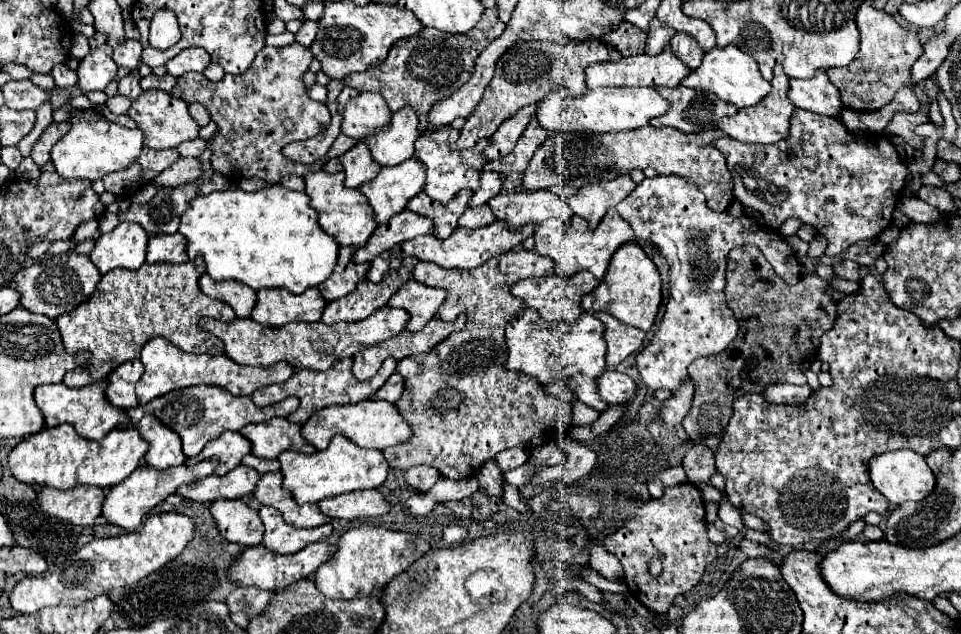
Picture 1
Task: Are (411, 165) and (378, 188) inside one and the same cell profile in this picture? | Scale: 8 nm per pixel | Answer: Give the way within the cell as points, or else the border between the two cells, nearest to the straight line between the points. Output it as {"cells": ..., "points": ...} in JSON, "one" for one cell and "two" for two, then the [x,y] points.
{"cells":"one","points":[[393,173]]}

